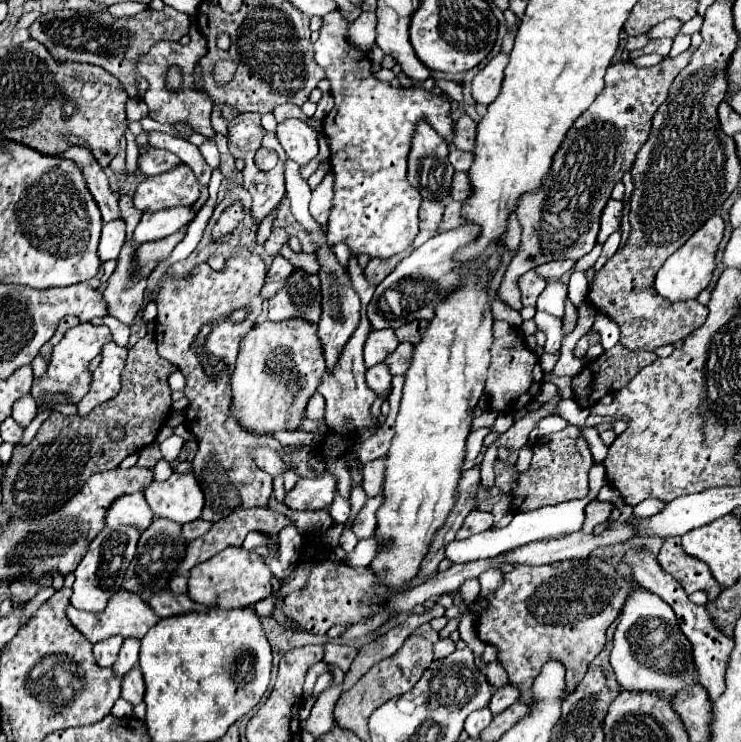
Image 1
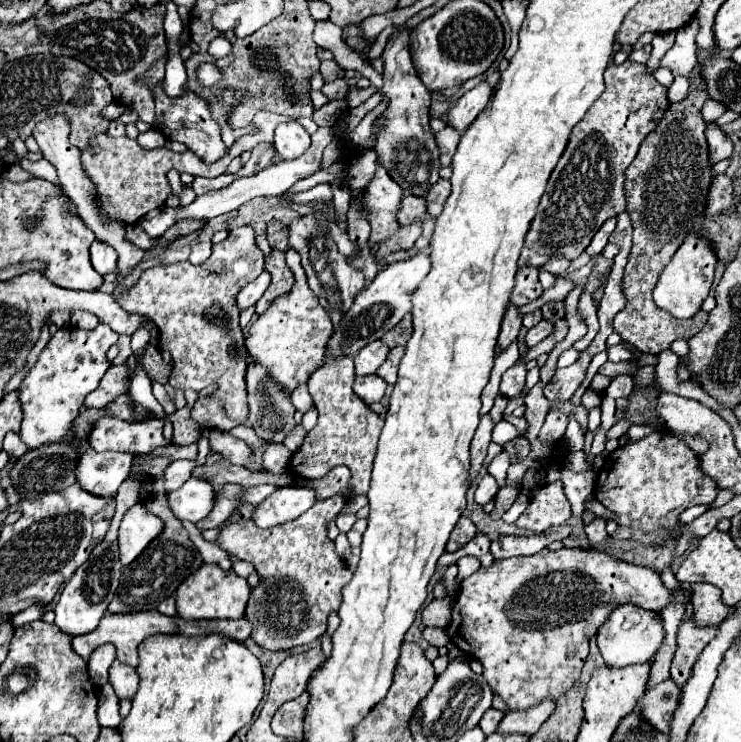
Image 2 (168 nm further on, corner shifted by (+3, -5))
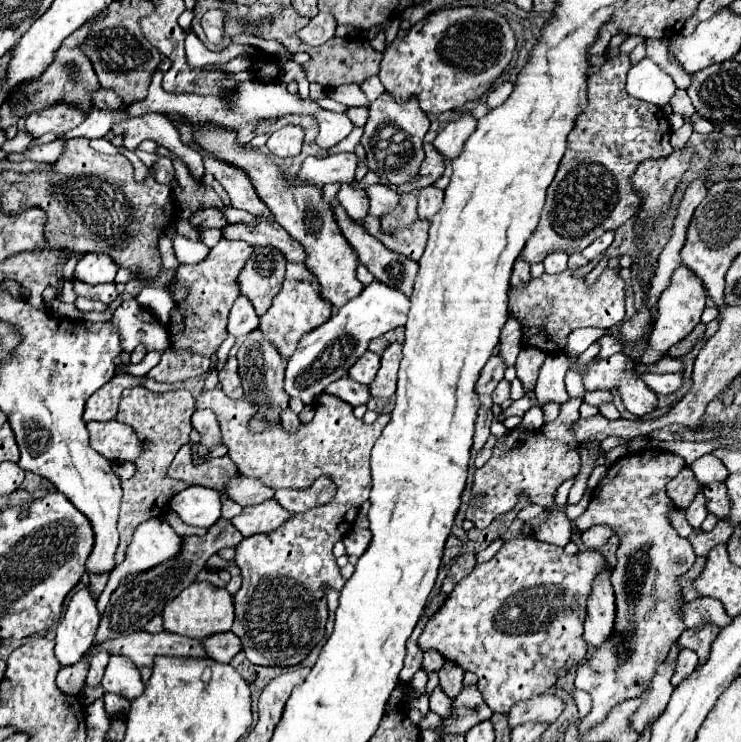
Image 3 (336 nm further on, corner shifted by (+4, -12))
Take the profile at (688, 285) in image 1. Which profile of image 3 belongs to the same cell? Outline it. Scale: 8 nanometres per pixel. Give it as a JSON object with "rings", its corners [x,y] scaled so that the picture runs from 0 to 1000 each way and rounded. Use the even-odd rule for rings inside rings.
{"rings":[[[919,356],[919,361],[914,361],[914,367],[908,367],[903,388],[897,388],[897,394],[892,394],[892,396],[895,399],[887,410],[887,431],[884,431],[884,439],[879,447],[876,472],[868,477],[862,489],[879,491],[879,488],[895,482],[897,474],[903,472],[903,466],[922,458],[946,434],[946,423],[951,418],[951,404],[954,404],[951,383],[946,380],[946,375],[938,367],[930,367],[930,361],[924,361],[922,356]]]}

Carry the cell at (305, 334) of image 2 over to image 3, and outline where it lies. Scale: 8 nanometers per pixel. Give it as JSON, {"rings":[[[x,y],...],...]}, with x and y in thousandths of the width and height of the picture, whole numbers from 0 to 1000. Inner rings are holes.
{"rings":[[[387,356],[385,377],[379,394],[368,402],[366,415],[352,426],[350,445],[360,453],[366,464],[374,466],[374,474],[379,474],[382,485],[390,485],[390,480],[401,469],[401,458],[412,453],[412,447],[420,447],[428,442],[428,437],[439,437],[444,426],[449,423],[449,412],[439,407],[430,396],[430,380],[428,375],[412,361],[412,356]]]}

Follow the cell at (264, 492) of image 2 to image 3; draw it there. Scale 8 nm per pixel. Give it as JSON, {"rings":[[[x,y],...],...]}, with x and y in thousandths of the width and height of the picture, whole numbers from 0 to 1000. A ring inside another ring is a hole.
{"rings":[[[305,673],[300,677],[298,695],[312,701],[316,695],[324,693],[328,685],[314,674]]]}

